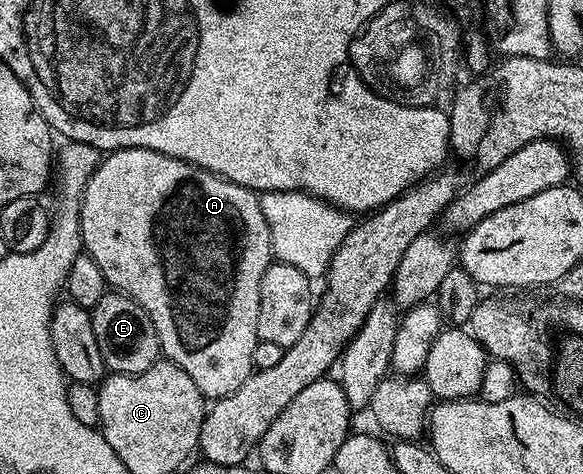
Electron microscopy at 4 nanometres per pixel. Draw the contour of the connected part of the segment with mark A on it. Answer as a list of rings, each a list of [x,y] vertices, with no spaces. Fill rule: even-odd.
[[[114,149],[109,157],[100,162],[93,170],[89,181],[85,185],[85,192],[81,194],[81,244],[87,250],[88,256],[95,259],[95,263],[103,271],[106,282],[114,290],[126,293],[132,301],[137,301],[143,311],[151,319],[161,344],[162,354],[168,360],[176,363],[180,369],[191,375],[195,387],[207,399],[216,399],[231,395],[231,391],[239,391],[249,374],[254,372],[253,352],[259,340],[259,322],[261,320],[261,277],[267,266],[271,264],[271,242],[269,240],[269,225],[261,210],[258,194],[252,189],[237,185],[225,177],[218,177],[215,173],[208,173],[198,165],[191,165],[187,161],[180,161],[150,149]]]

